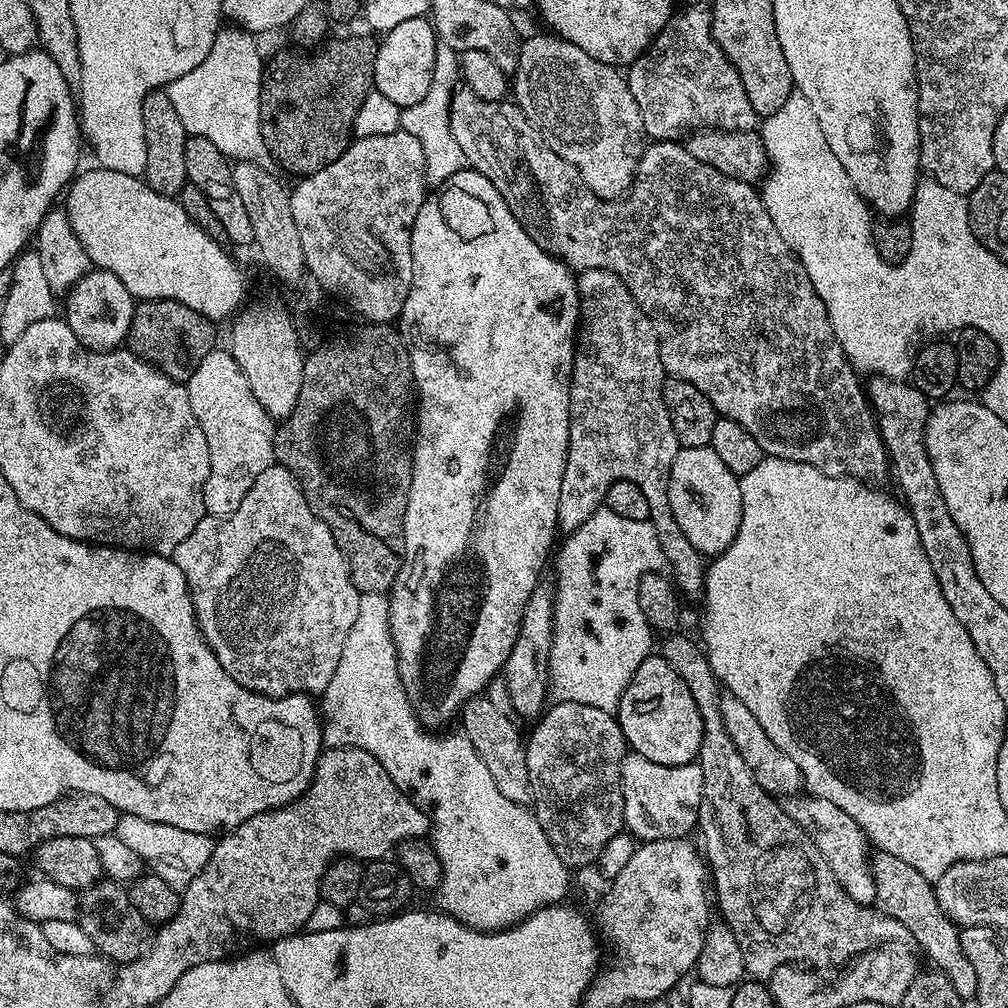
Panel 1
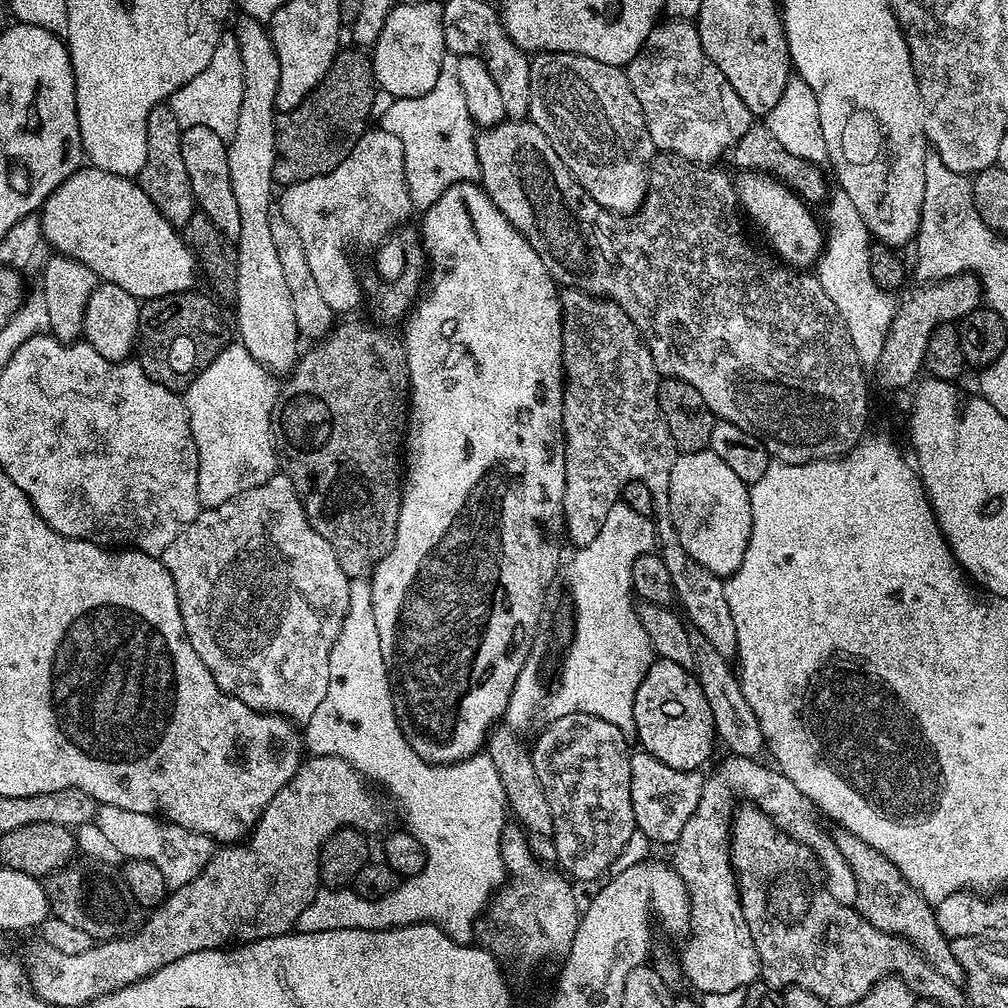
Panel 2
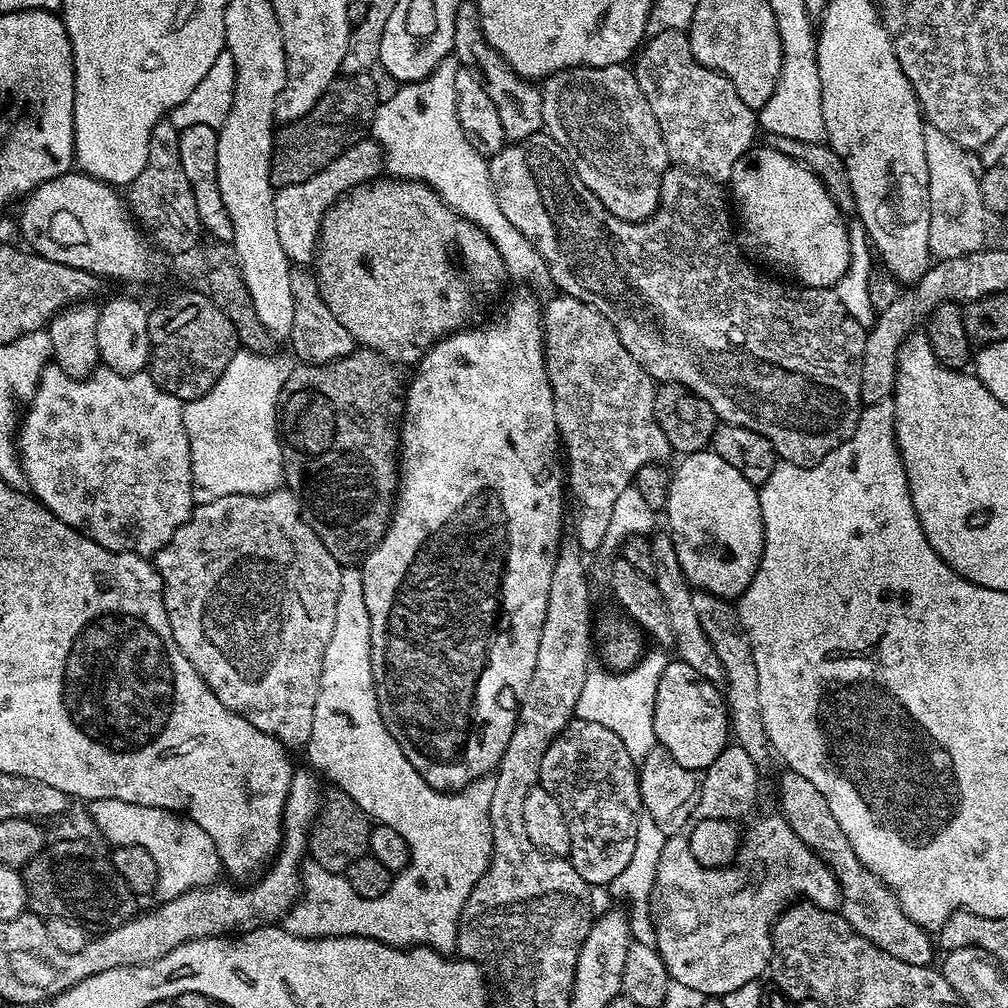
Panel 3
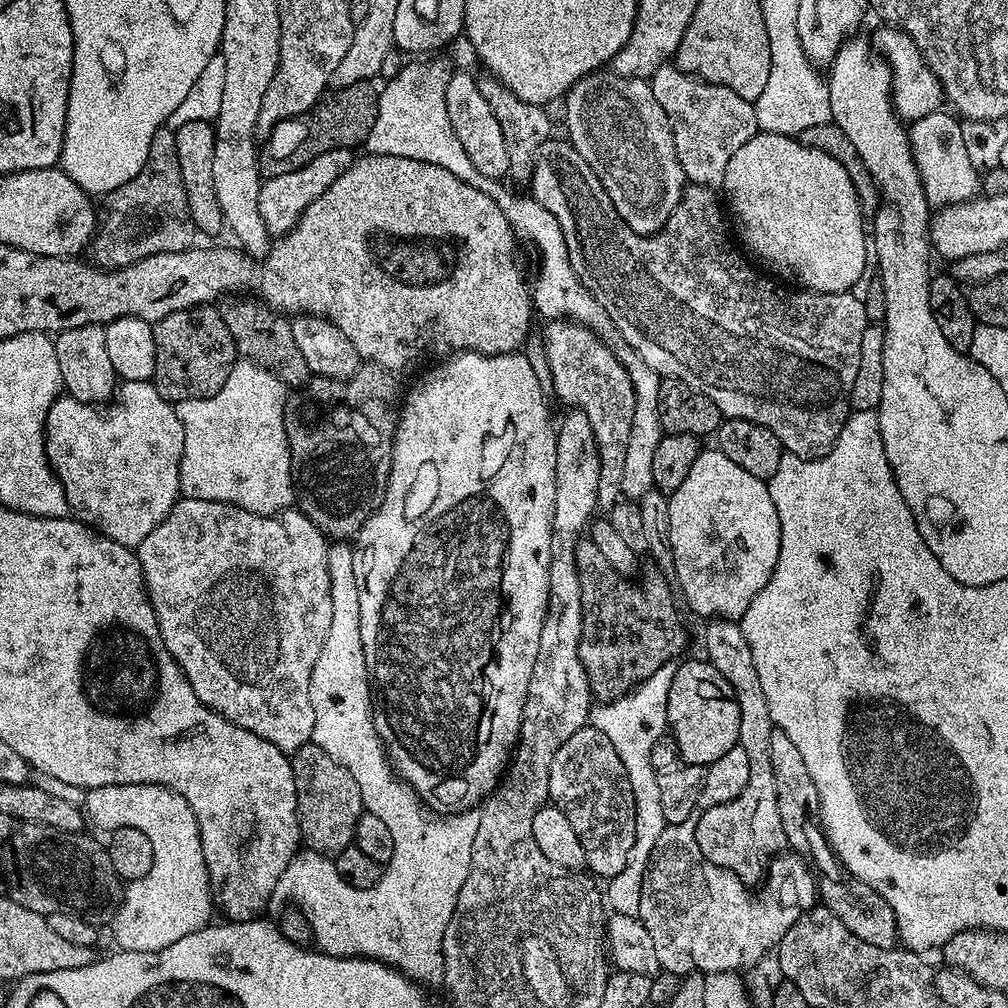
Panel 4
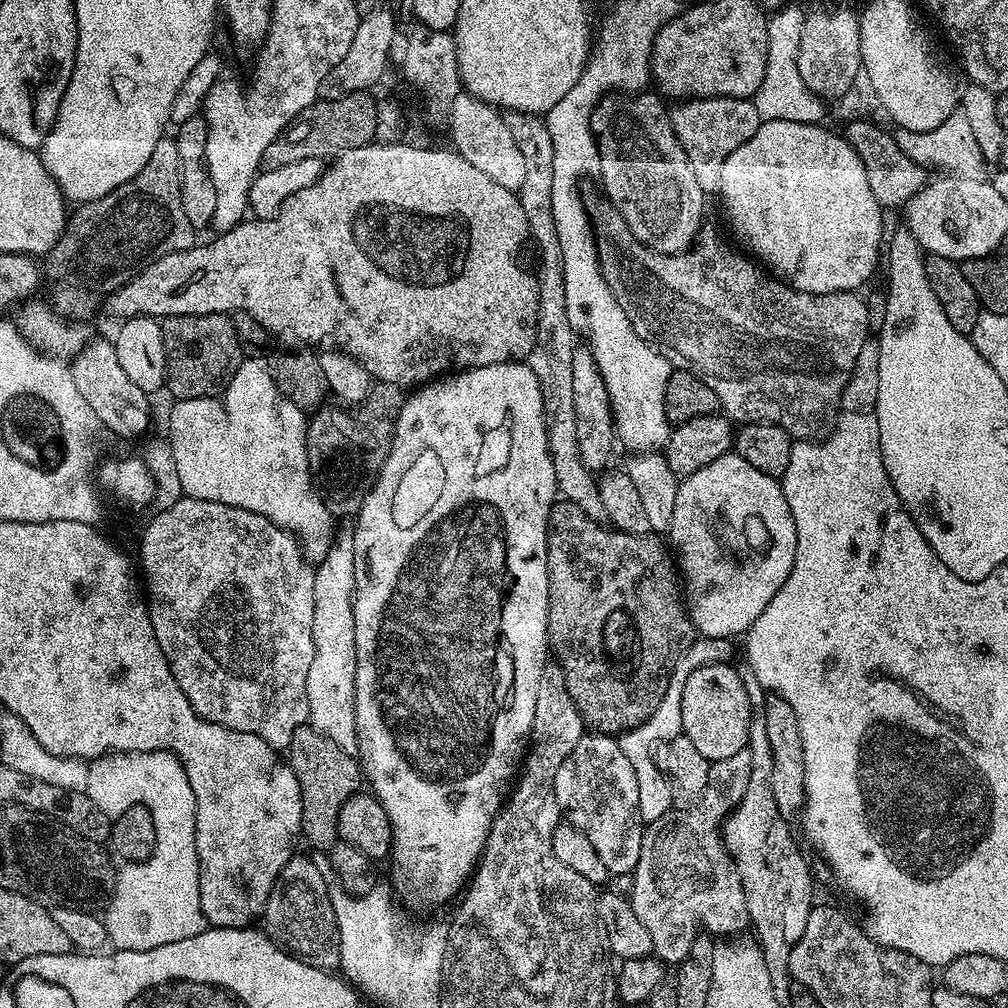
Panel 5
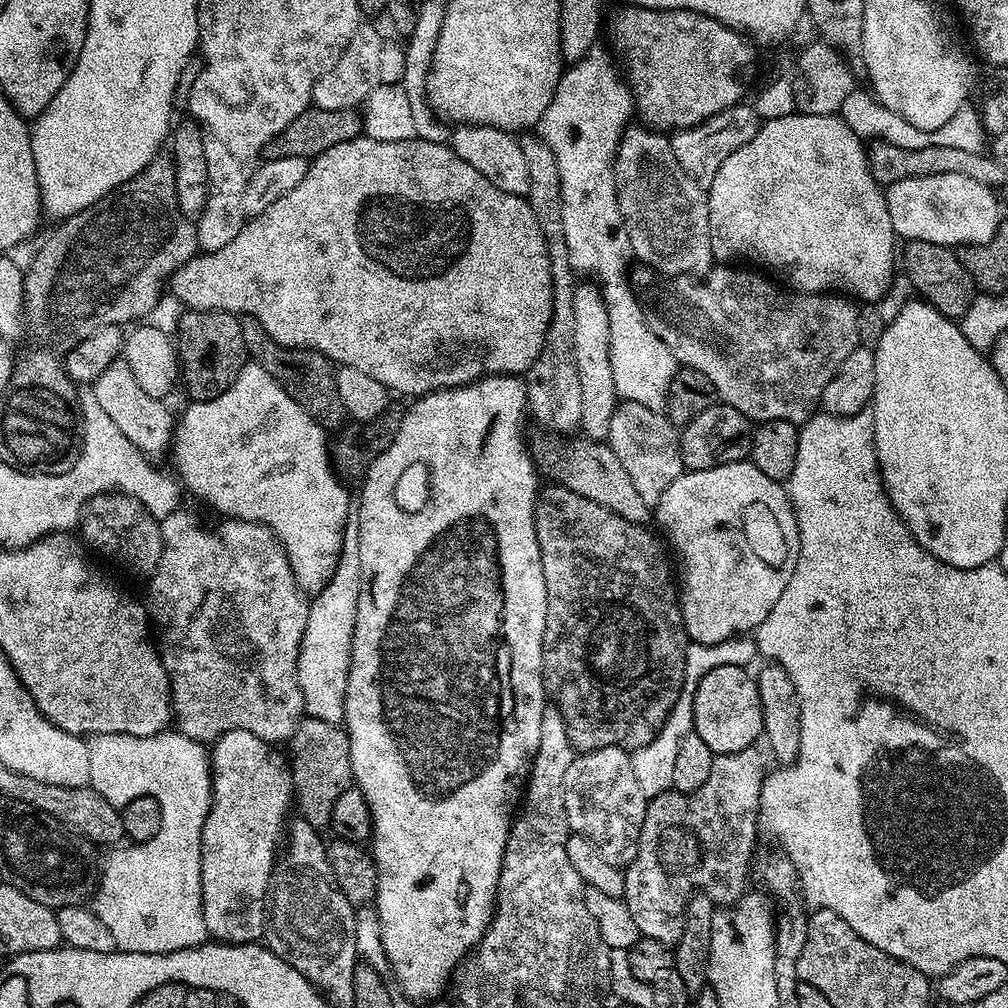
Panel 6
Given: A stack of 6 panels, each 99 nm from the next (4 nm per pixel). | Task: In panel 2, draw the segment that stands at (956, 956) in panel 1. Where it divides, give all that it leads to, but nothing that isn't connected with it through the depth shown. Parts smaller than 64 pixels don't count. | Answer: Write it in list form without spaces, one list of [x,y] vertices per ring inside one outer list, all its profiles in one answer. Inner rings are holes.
[[[833,827],[831,834],[842,853],[842,858],[846,858],[847,865],[853,871],[854,881],[857,883],[855,909],[860,916],[866,918],[870,926],[878,930],[886,930],[886,934],[900,936],[906,942],[913,944],[924,955],[926,962],[930,962],[930,966],[938,970],[938,974],[945,976],[949,982],[963,985],[964,971],[962,966],[958,966],[958,958],[954,958],[946,934],[938,930],[935,907],[928,903],[921,892],[914,890],[910,882],[906,882],[902,870],[898,870],[898,866],[894,866],[894,862],[886,858],[886,854],[878,854],[874,846],[866,846],[862,838],[850,834],[842,827]]]

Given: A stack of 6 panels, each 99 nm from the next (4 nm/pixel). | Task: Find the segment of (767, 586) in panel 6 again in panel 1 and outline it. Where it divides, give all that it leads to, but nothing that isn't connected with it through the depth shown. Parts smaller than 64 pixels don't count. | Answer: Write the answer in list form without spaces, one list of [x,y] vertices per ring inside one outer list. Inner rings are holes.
[[[712,447],[706,448],[681,448],[674,458],[674,466],[670,470],[670,482],[668,483],[670,494],[670,510],[674,510],[674,518],[678,520],[678,526],[682,526],[682,534],[694,550],[698,550],[705,558],[715,558],[725,552],[734,542],[738,534],[738,526],[742,522],[742,490],[740,489],[740,477],[726,470],[722,458],[714,454]]]

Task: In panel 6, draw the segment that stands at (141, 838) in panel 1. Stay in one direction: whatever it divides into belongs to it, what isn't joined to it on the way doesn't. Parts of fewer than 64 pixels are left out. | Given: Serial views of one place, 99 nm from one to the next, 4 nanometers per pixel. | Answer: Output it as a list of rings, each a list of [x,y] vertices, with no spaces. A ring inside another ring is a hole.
[[[165,730],[159,732],[157,736],[152,737],[152,756],[146,762],[146,778],[150,781],[146,786],[146,792],[149,796],[154,797],[158,806],[162,806],[162,826],[154,838],[150,838],[144,844],[129,843],[128,848],[125,846],[117,847],[105,859],[102,864],[100,873],[100,883],[96,886],[96,895],[94,897],[94,911],[98,918],[102,918],[104,925],[110,929],[110,934],[114,934],[114,942],[117,949],[122,952],[137,952],[138,954],[166,954],[167,952],[177,952],[187,948],[199,948],[201,944],[209,939],[206,930],[206,922],[202,914],[202,826],[208,817],[208,811],[212,805],[212,766],[210,763],[210,752],[201,741],[191,740],[189,736],[183,736],[178,730]],[[168,756],[168,772],[156,768],[159,760],[164,760]]]

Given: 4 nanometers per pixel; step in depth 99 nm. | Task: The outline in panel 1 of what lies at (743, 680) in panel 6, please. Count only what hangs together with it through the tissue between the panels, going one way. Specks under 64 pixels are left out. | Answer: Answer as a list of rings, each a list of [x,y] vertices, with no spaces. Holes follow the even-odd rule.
[[[659,654],[647,656],[638,670],[634,671],[634,676],[630,678],[620,699],[618,719],[625,745],[631,751],[642,754],[642,758],[650,758],[650,762],[658,762],[662,766],[682,766],[693,763],[699,757],[702,746],[702,714],[698,714],[698,706],[694,706],[694,697],[690,695],[686,682],[682,682],[682,678],[670,670],[668,663]]]

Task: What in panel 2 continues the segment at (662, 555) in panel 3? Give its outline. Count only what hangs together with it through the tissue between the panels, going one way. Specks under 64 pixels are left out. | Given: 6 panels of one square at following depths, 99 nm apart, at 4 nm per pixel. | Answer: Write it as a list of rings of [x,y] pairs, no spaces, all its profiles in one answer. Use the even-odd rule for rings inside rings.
[[[692,630],[689,631],[691,646],[695,650],[695,675],[699,684],[702,686],[702,692],[706,695],[706,702],[710,705],[710,712],[714,717],[714,724],[717,739],[728,748],[731,755],[748,757],[755,759],[760,756],[760,752],[766,746],[761,726],[758,724],[757,716],[750,704],[742,694],[741,684],[737,673],[729,659],[721,656],[707,642],[702,633]],[[732,665],[732,668],[731,666]]]

